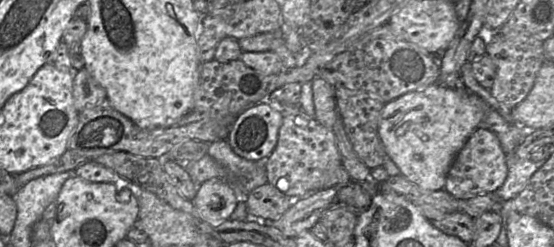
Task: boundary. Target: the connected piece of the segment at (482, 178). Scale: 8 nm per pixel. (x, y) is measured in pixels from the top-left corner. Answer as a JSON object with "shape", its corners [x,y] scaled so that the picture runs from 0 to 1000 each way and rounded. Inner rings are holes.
{"shape":[[[874,518],[859,522],[834,607],[823,628],[805,717],[801,769],[827,810],[863,789],[894,785],[912,737],[917,704],[913,623],[897,551]]]}

